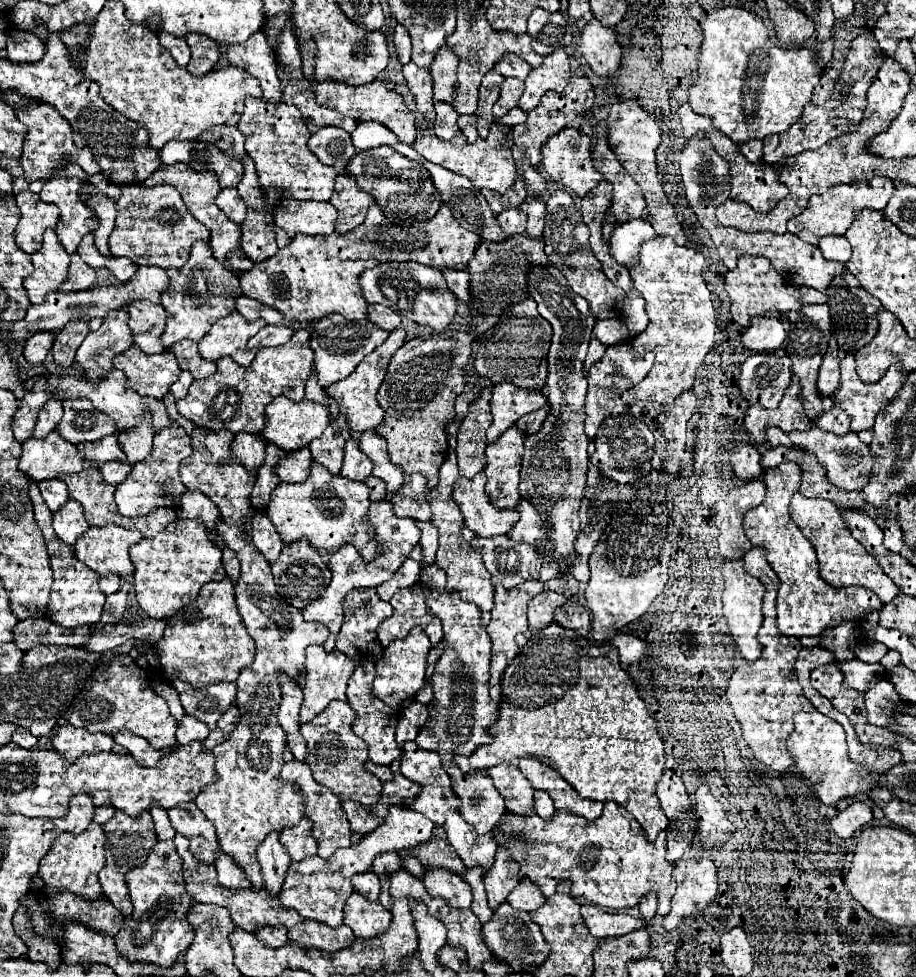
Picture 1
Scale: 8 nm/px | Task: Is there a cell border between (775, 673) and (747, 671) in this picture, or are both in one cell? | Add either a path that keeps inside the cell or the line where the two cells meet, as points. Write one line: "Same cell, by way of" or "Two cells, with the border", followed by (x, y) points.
Same cell, by way of (761, 675)

